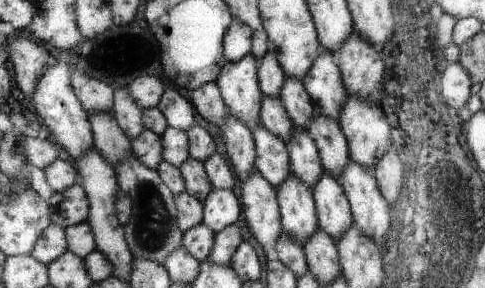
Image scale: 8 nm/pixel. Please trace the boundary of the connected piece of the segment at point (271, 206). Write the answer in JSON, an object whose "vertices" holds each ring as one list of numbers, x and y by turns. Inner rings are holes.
{"vertices":[[255,168,242,182,239,191,249,231,269,257,274,255,278,238,284,230,277,190,274,190,270,183,266,182,266,177]]}

